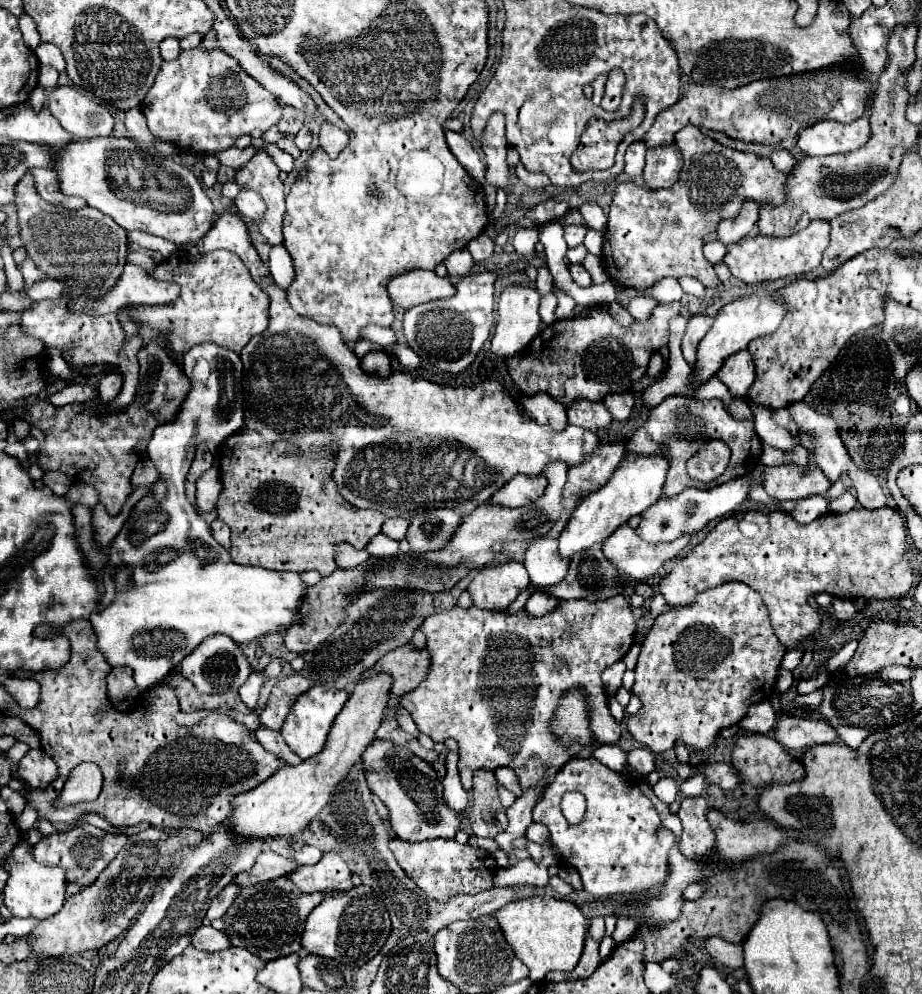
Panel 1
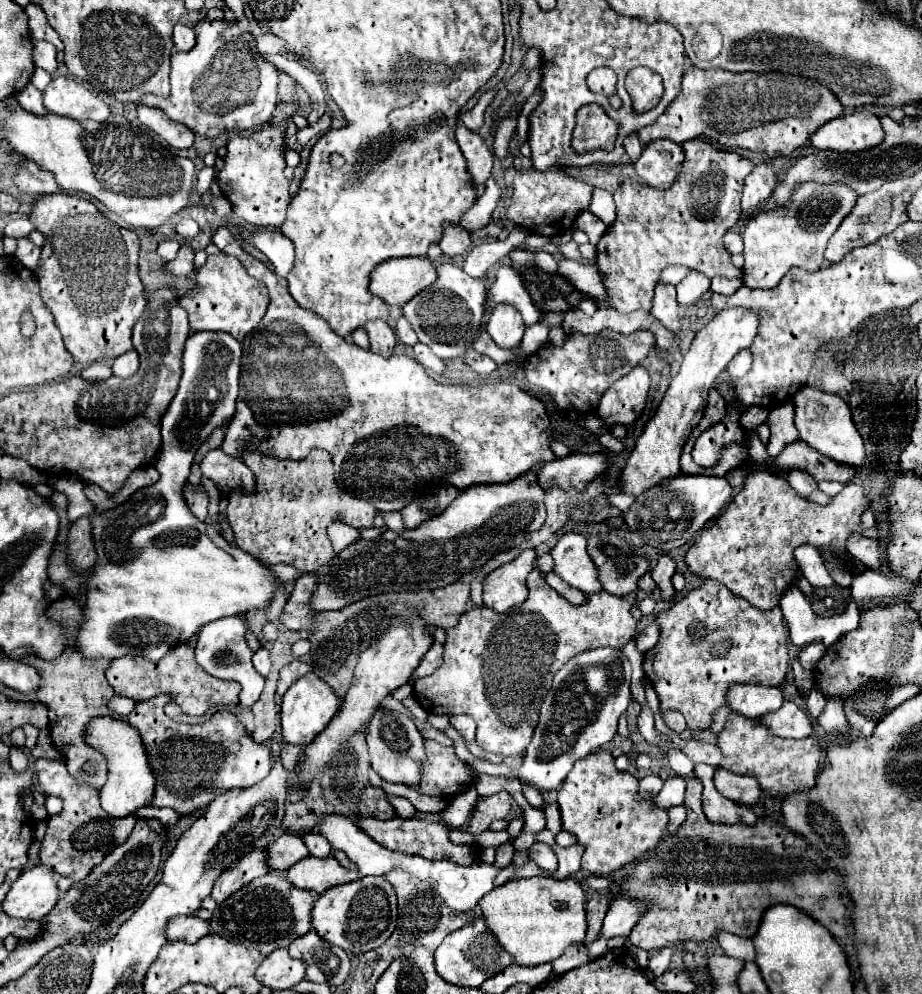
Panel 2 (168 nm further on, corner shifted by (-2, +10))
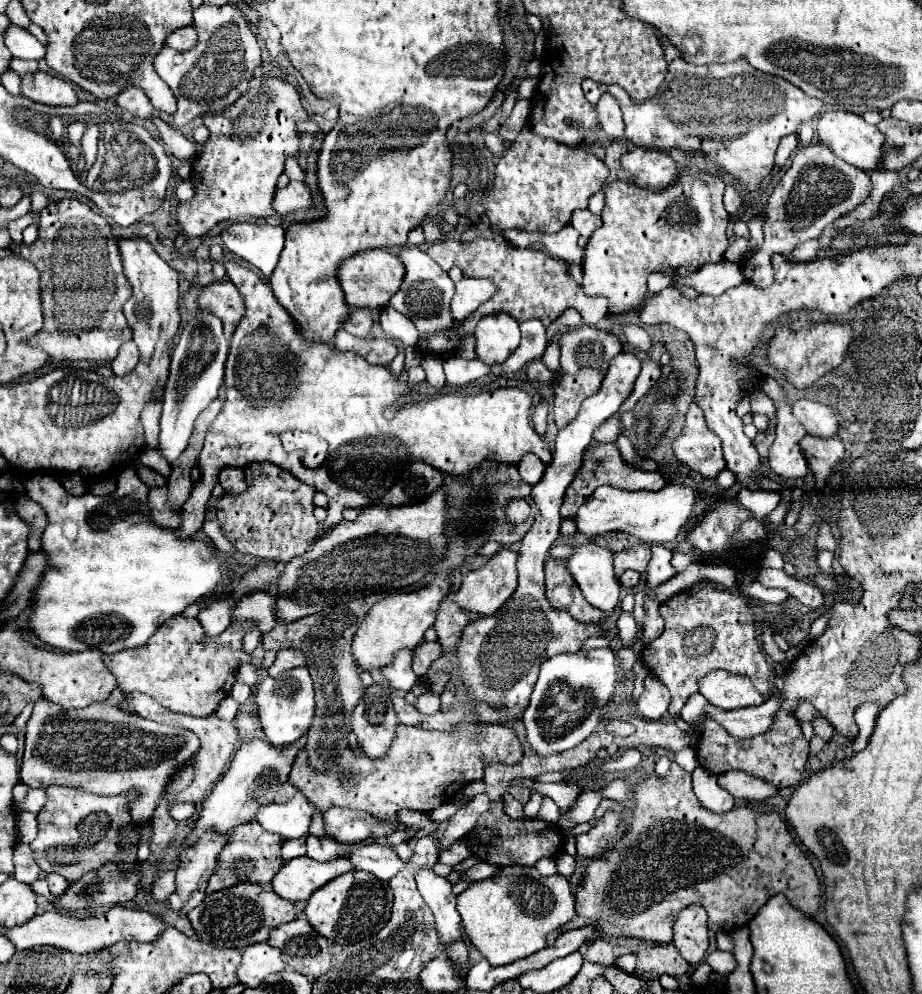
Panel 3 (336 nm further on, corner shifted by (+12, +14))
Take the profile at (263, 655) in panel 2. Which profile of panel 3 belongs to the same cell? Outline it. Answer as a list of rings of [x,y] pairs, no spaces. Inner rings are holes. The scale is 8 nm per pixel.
[[[250,630],[246,636],[244,636],[244,652],[246,654],[252,654],[254,650],[256,650],[256,646],[258,646],[258,642],[260,642],[260,632],[258,630]]]

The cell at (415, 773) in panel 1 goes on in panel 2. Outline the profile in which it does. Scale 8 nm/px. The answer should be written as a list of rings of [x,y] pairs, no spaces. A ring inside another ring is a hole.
[[[376,710],[368,722],[368,750],[372,768],[386,780],[396,784],[416,784],[420,780],[420,770],[424,764],[424,738],[418,732],[414,720],[400,712],[390,710]]]

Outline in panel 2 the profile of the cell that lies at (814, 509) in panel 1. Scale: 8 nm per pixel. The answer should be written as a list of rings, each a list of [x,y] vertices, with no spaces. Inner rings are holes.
[[[786,472],[786,480],[802,498],[806,498],[810,492],[814,492],[818,488],[816,480],[812,480],[812,476],[808,476],[808,472]]]

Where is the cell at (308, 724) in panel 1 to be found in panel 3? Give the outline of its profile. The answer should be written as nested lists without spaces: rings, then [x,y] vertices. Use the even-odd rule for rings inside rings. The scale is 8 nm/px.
[[[292,668],[282,672],[278,678],[264,678],[256,688],[256,702],[260,724],[268,742],[274,746],[294,744],[308,732],[314,718],[314,688],[310,674],[306,668]]]

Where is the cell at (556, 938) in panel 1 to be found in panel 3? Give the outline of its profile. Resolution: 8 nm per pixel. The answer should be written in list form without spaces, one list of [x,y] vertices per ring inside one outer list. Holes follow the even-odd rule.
[[[506,866],[500,872],[500,876],[474,882],[458,894],[466,936],[492,966],[506,966],[546,948],[548,932],[574,918],[574,896],[564,876],[542,878],[530,866]]]

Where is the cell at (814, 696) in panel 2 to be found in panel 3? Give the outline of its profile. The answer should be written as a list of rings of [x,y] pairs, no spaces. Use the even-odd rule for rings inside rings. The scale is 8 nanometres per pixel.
[[[820,714],[812,720],[812,726],[814,726],[814,732],[818,734],[818,736],[822,736],[826,742],[832,738],[832,732],[834,732],[834,728],[828,724],[828,720],[826,718],[822,718]]]

